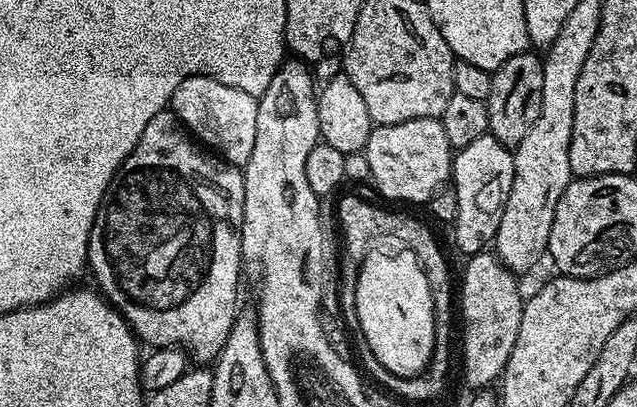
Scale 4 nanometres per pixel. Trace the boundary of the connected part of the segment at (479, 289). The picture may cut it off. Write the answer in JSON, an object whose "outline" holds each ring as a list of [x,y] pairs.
{"outline":[[[494,252],[472,253],[466,258],[467,270],[463,273],[463,294],[457,297],[457,305],[463,308],[463,377],[479,391],[492,381],[498,382],[503,375],[513,343],[517,343],[517,331],[521,327],[524,294],[519,294],[520,278],[504,265],[503,260]]]}

